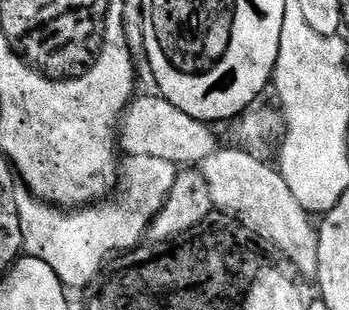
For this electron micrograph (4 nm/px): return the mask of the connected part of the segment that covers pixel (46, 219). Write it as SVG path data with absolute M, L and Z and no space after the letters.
M154 156L125 157L118 182L119 193L115 195L113 206L93 204L83 208L61 208L42 201L27 188L17 189L23 253L30 258L46 260L66 288L91 287L109 259L141 245L148 226L162 208L166 196L170 196L177 173L177 166L170 160L158 160Z

